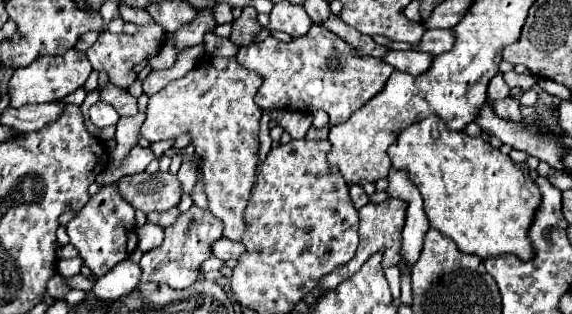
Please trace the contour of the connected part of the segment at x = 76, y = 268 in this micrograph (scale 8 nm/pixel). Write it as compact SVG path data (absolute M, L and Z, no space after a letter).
M80 256L71 259L60 259L57 262L57 271L63 277L72 277L80 273L83 264Z

